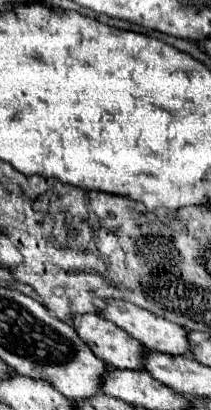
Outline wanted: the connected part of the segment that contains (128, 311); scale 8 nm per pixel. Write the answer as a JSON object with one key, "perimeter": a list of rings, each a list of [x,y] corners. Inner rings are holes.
{"perimeter":[[[120,299],[106,301],[102,317],[116,323],[120,329],[130,333],[134,339],[138,339],[152,351],[170,353],[170,355],[190,355],[186,329],[134,303]]]}

